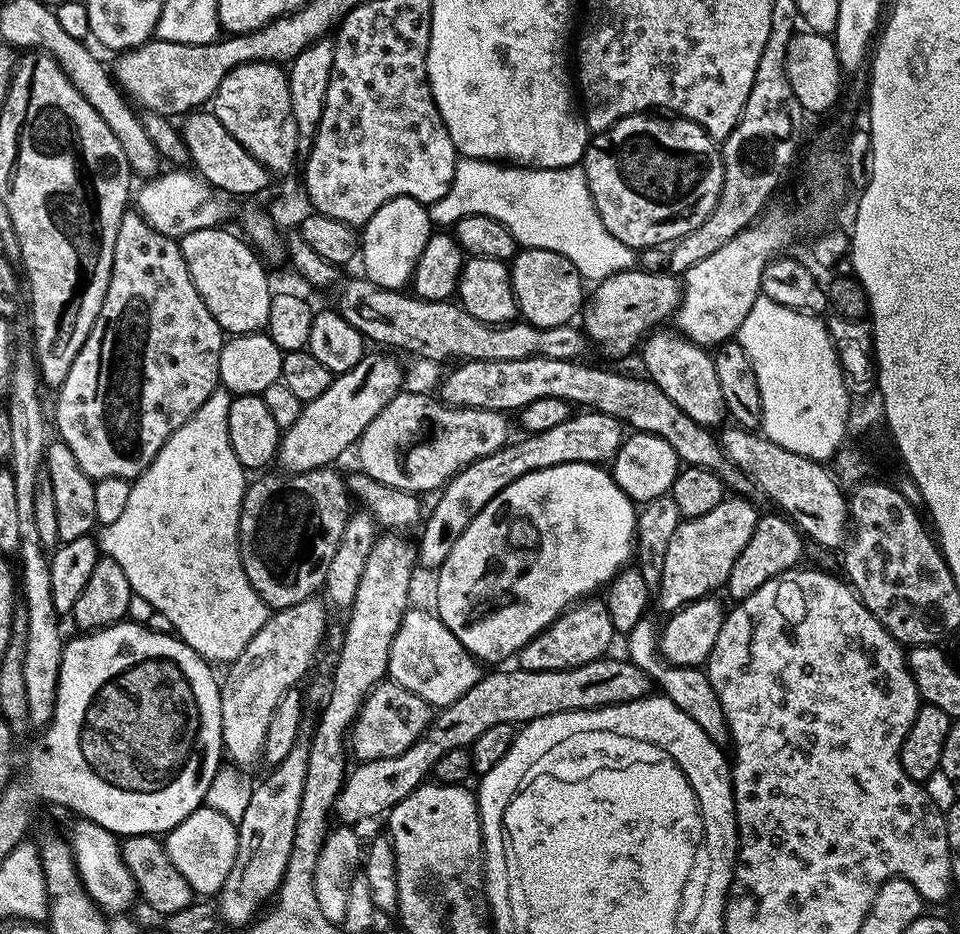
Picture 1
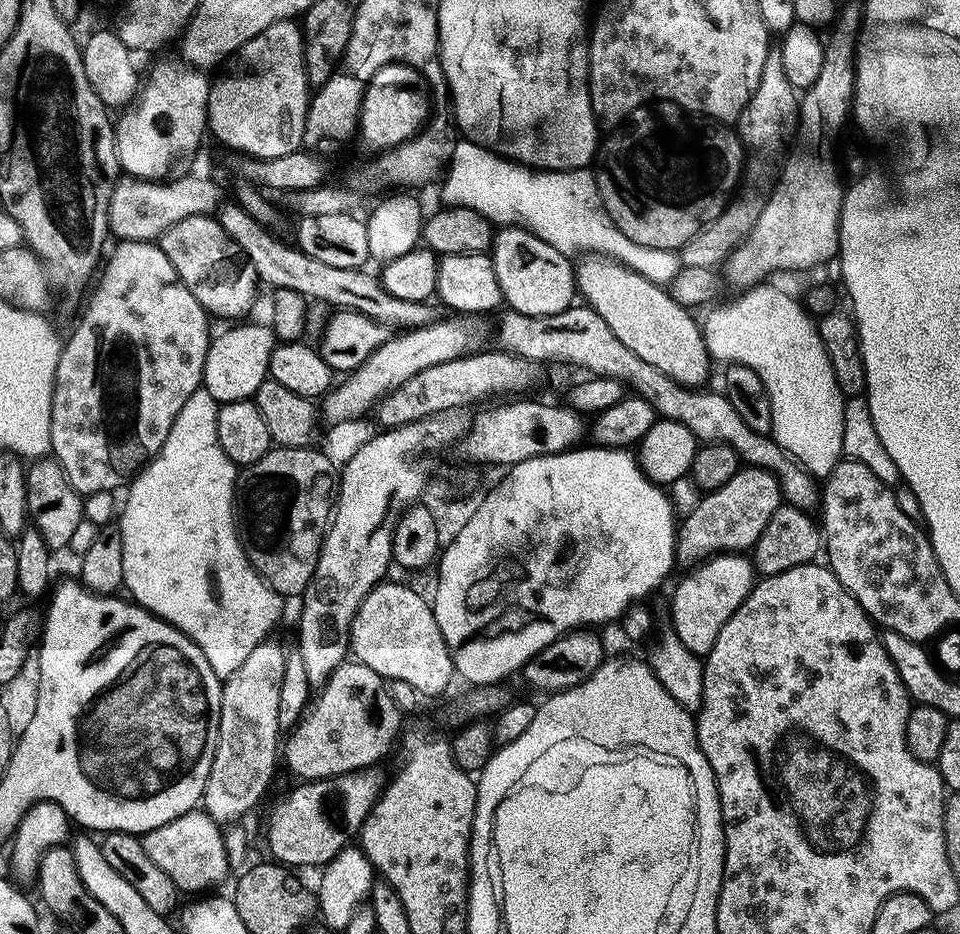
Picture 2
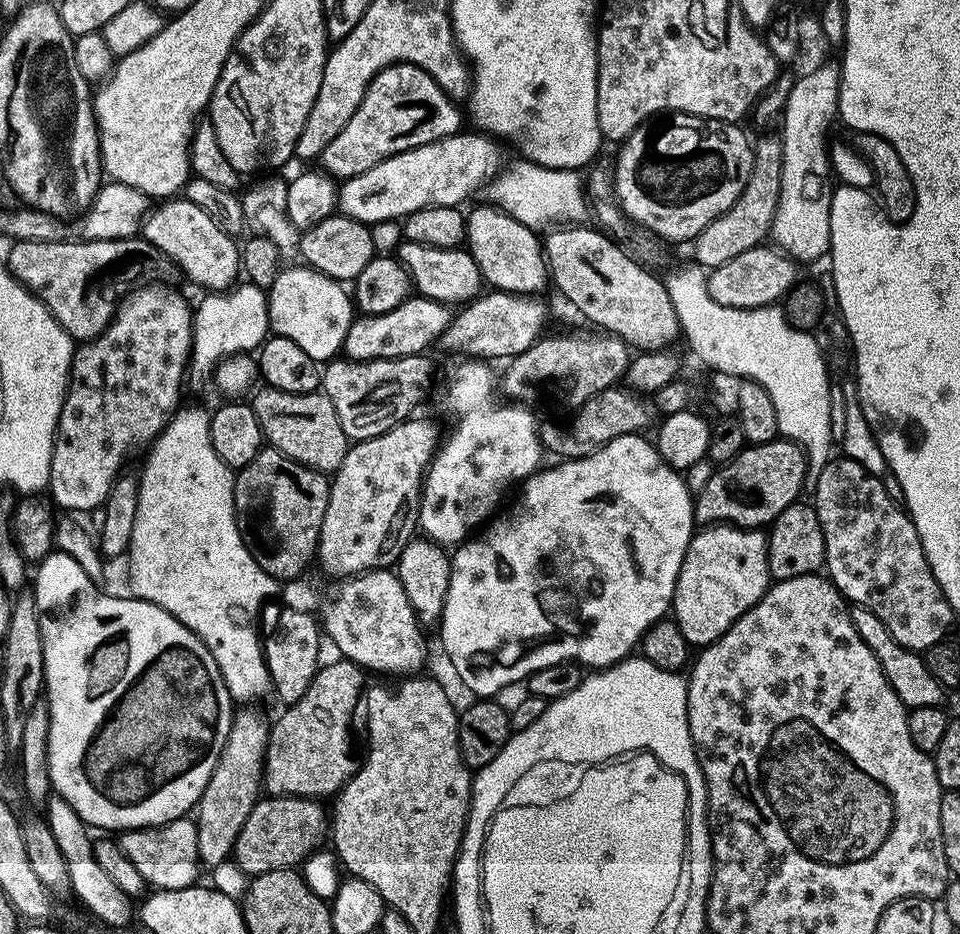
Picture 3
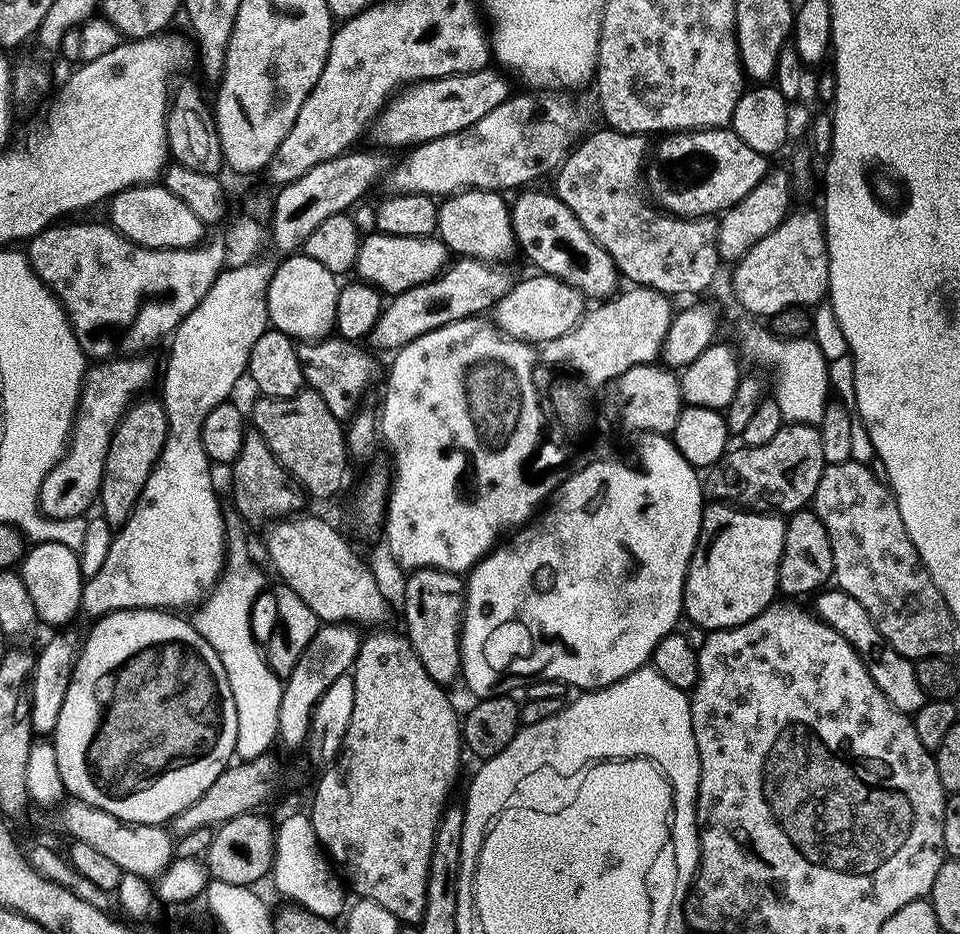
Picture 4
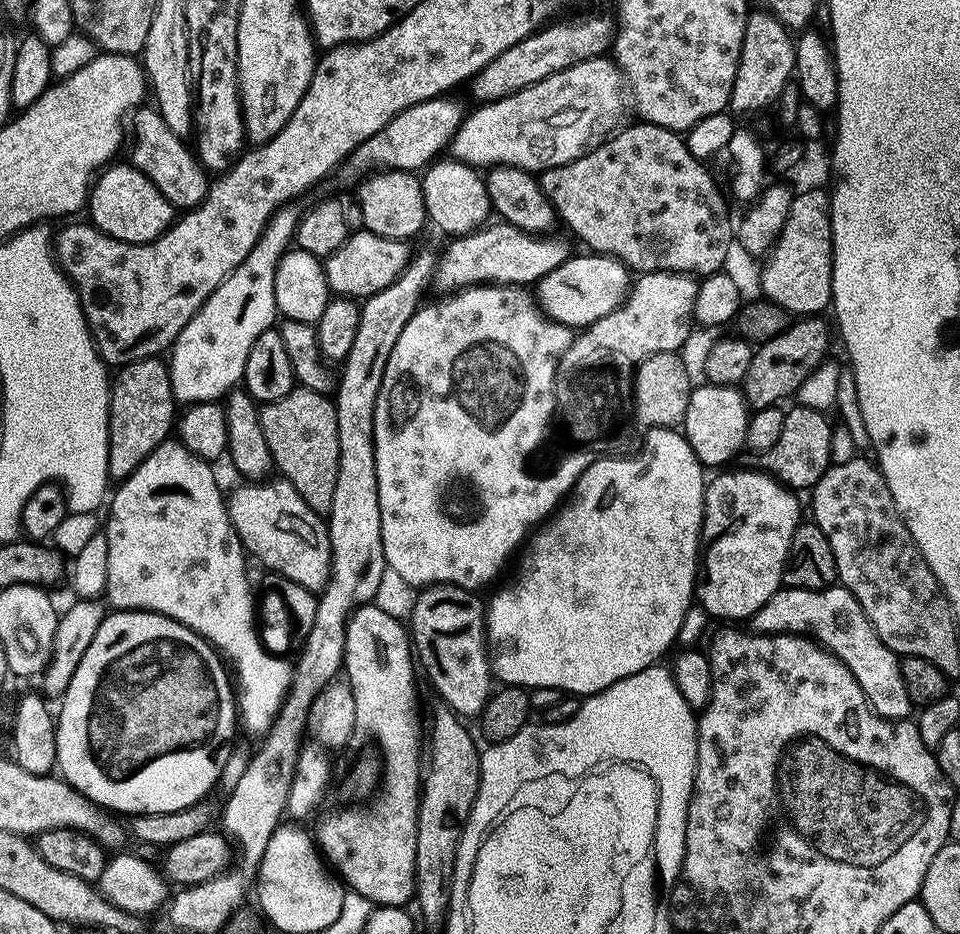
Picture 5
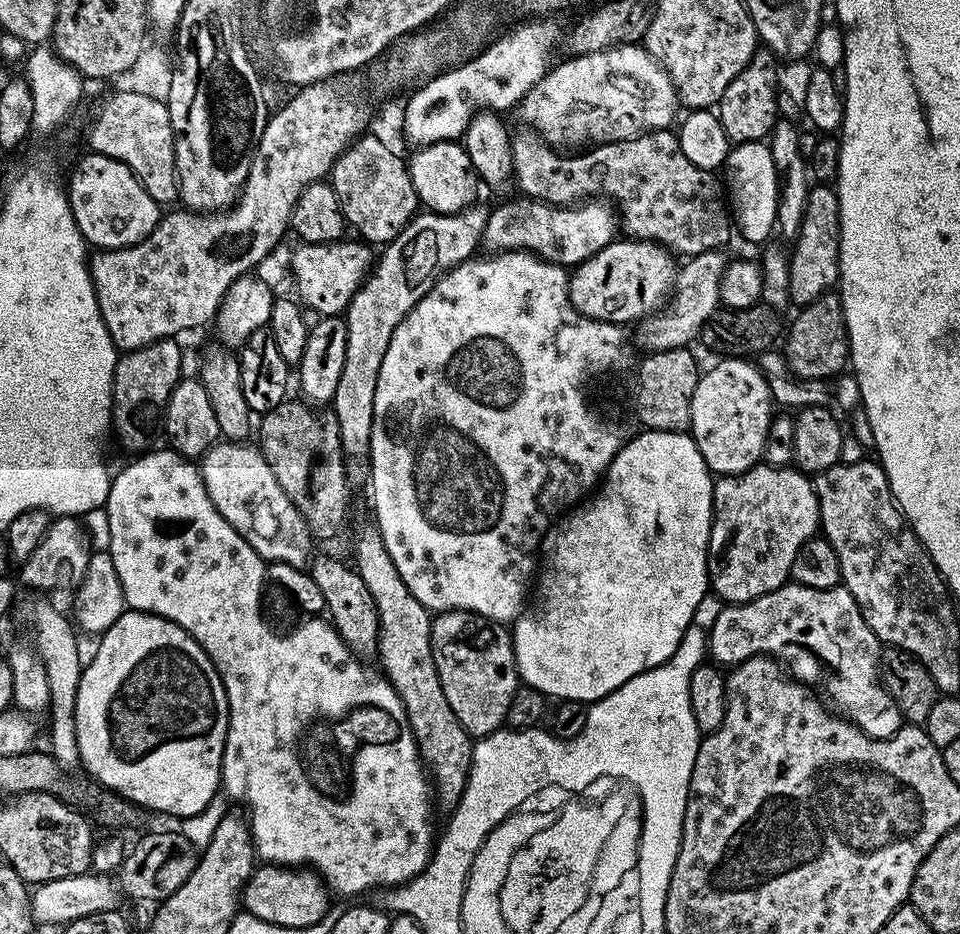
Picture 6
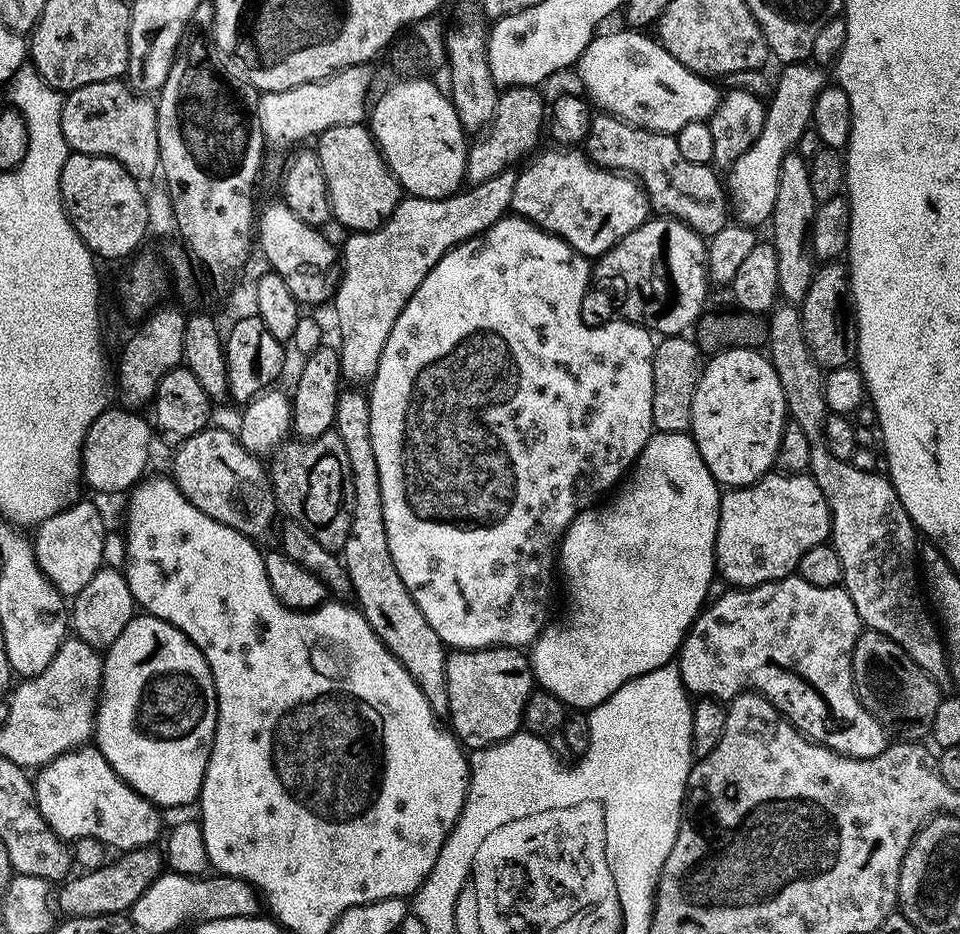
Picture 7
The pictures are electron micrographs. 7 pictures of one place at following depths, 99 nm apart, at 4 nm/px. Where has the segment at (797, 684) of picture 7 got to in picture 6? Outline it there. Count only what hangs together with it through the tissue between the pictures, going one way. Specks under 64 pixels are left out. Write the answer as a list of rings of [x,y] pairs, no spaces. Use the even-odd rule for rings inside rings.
[[[789,582],[778,590],[770,590],[770,594],[762,594],[762,598],[754,598],[745,604],[729,604],[721,609],[712,620],[712,628],[707,629],[708,656],[717,665],[735,666],[751,656],[771,656],[787,669],[791,679],[801,684],[816,686],[819,680],[824,680],[836,703],[835,711],[870,738],[885,740],[902,727],[898,706],[880,682],[880,639],[874,630],[870,630],[870,626],[866,626],[866,618],[862,618],[862,610],[858,610],[858,602],[854,602],[847,588],[837,586],[818,590]]]

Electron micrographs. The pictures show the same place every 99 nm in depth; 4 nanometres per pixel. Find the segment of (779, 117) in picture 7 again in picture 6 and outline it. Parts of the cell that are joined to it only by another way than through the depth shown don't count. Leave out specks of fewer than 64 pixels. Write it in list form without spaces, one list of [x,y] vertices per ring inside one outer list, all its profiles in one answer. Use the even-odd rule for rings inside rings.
[[[764,142],[738,144],[732,146],[724,160],[722,184],[726,189],[726,200],[730,205],[730,216],[734,226],[750,242],[763,245],[773,239],[777,231],[778,214],[778,178],[770,174],[770,157],[768,145]],[[773,232],[773,236],[772,236]]]

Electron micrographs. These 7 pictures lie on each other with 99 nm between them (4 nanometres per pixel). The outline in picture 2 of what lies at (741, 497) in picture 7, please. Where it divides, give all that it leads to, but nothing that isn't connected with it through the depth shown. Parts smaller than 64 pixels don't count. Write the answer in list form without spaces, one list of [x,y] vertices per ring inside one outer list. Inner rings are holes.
[[[721,554],[705,560],[703,564],[697,564],[691,569],[692,576],[688,576],[676,588],[672,596],[672,604],[680,608],[680,625],[678,631],[684,645],[695,656],[707,657],[708,653],[720,643],[720,631],[726,626],[728,619],[742,606],[742,602],[752,593],[758,580],[758,573],[749,557],[744,554]]]

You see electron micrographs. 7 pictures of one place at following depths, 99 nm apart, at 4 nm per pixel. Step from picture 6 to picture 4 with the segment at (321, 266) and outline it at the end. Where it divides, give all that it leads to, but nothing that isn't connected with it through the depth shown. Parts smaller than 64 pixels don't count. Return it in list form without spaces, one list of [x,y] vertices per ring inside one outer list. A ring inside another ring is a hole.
[[[373,231],[371,235],[361,239],[354,272],[360,275],[357,277],[363,283],[373,284],[380,289],[385,297],[397,296],[414,286],[422,286],[426,281],[436,279],[450,263],[450,253],[439,235],[402,238],[378,231]]]

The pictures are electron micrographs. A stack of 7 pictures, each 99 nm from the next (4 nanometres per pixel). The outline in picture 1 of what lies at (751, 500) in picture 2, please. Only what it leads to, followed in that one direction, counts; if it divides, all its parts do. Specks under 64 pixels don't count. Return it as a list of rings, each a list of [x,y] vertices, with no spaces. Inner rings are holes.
[[[732,494],[708,514],[684,518],[677,523],[674,538],[670,538],[670,546],[663,552],[662,578],[658,585],[664,614],[679,612],[690,602],[703,600],[715,593],[712,592],[715,588],[723,589],[727,585],[734,561],[742,554],[746,542],[750,542],[757,519],[758,511],[748,498]]]

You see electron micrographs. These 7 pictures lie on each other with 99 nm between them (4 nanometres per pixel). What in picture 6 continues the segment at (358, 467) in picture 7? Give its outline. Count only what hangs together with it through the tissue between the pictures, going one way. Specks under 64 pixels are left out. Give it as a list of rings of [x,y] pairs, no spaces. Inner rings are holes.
[[[369,526],[357,534],[354,567],[362,582],[366,582],[366,590],[370,590],[370,598],[378,610],[380,636],[376,640],[376,652],[380,656],[379,667],[402,698],[420,759],[430,773],[435,803],[447,810],[455,809],[468,781],[474,740],[450,710],[450,702],[446,702],[446,693],[442,691],[442,682],[438,682],[438,670],[434,666],[430,646],[432,622],[429,609],[424,608],[422,602],[410,594],[406,582],[402,582],[386,550],[386,542],[382,542],[379,528]]]

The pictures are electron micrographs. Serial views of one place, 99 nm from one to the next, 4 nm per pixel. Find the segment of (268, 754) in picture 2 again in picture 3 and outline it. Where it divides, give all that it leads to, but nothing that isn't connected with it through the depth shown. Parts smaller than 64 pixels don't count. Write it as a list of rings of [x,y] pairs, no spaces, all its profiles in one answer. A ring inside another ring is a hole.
[[[256,712],[235,713],[224,753],[218,758],[218,766],[214,766],[214,774],[198,805],[198,854],[205,869],[213,870],[233,855],[238,830],[242,830],[242,822],[250,818],[250,810],[254,810],[257,800],[261,799],[269,727],[269,721],[264,721]]]

